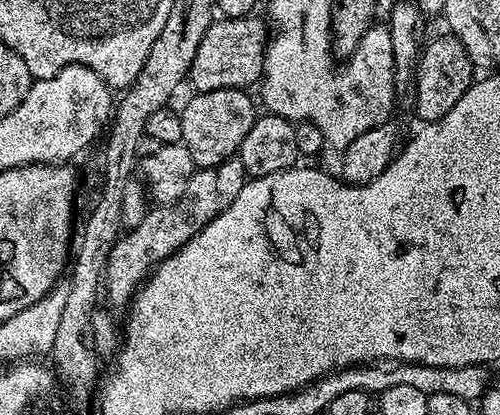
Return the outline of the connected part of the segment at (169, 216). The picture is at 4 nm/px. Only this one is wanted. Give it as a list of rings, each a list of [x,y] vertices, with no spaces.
[[[237,156],[224,160],[224,164],[216,164],[216,168],[195,169],[180,200],[150,208],[136,228],[125,231],[118,239],[116,248],[112,248],[112,256],[108,256],[106,261],[105,301],[107,298],[111,307],[129,307],[130,299],[137,294],[139,286],[149,279],[161,262],[188,244],[188,240],[192,240],[192,236],[200,233],[212,219],[220,216],[220,212],[240,196],[240,188],[244,188],[247,180],[242,159]]]

